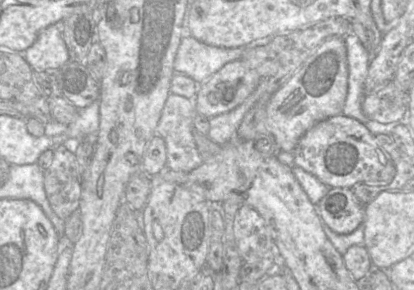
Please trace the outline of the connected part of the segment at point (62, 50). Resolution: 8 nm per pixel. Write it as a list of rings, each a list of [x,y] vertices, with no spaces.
[[[61,22],[42,30],[36,41],[25,51],[25,60],[34,71],[56,71],[70,61],[68,48],[61,32]]]

